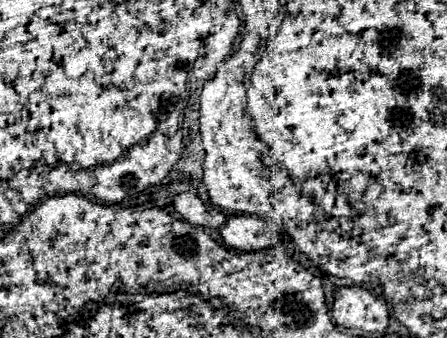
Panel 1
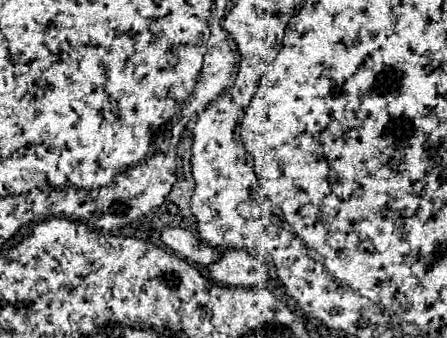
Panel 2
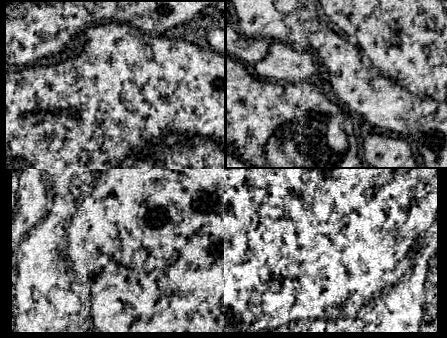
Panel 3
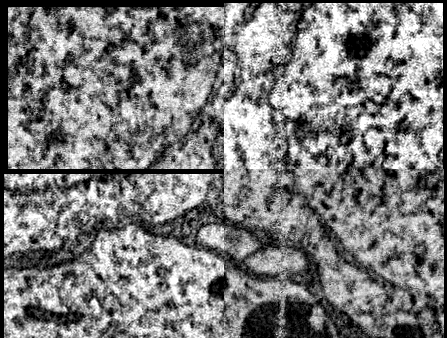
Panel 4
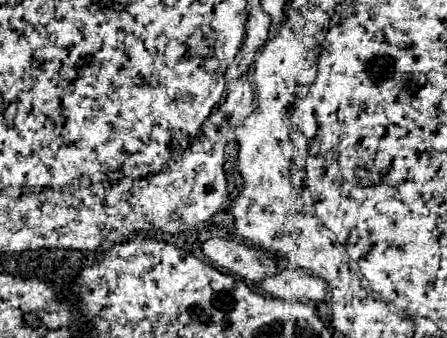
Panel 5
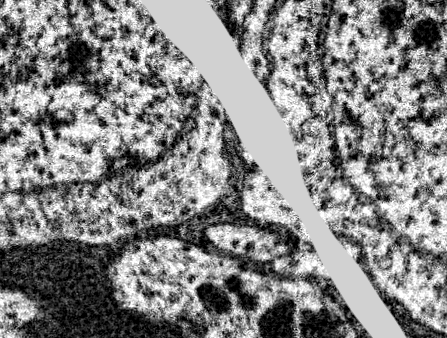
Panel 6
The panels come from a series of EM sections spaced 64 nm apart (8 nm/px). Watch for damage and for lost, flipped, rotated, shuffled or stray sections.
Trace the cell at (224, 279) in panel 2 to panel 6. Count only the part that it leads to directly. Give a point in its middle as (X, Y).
(302, 263)

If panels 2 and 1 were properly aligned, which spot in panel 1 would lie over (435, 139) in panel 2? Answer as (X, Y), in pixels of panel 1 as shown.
(442, 91)

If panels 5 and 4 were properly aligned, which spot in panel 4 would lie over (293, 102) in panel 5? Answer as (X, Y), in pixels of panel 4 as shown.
(274, 85)

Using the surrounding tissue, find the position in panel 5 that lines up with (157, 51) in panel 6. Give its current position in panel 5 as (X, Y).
(179, 57)

